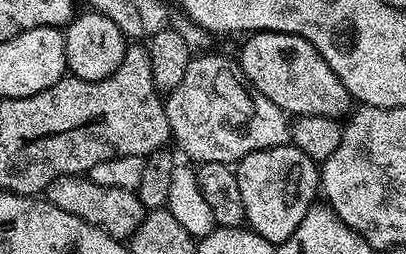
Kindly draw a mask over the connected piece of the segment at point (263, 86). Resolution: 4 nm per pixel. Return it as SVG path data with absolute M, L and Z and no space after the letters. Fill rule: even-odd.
M271 30L251 33L246 40L242 46L242 62L240 58L240 70L245 81L268 96L268 100L286 111L287 115L341 119L351 113L352 99L344 84L340 84L340 76L328 68L328 60L324 60L324 56L320 56L318 49L308 44L308 40Z

